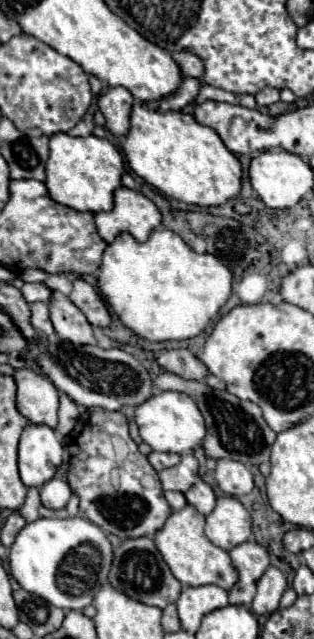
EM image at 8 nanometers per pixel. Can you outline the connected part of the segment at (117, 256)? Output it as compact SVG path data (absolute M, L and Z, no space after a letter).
M156 229L150 233L146 243L138 243L134 237L130 237L130 233L120 233L112 243L108 243L102 255L98 289L120 321L138 337L148 341L182 341L202 333L216 317L218 309L228 301L232 291L230 279L232 273L214 255L200 255L192 251L182 237L170 229Z

